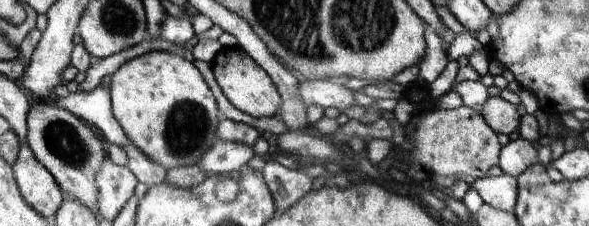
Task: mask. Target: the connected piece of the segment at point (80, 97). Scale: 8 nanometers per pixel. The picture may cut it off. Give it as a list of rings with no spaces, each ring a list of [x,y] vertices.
[[[101,82],[91,91],[71,92],[67,97],[58,98],[53,103],[57,108],[66,109],[85,122],[98,126],[109,143],[115,143],[119,147],[133,146],[117,120],[109,113],[112,105],[110,89],[102,86]]]

